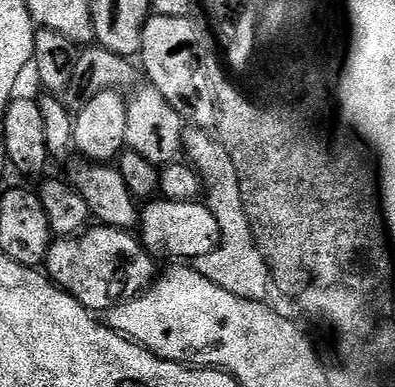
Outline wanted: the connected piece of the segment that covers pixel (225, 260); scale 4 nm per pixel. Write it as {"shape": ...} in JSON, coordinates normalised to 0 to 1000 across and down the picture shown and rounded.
{"shape":[[[504,326],[466,333],[461,390],[468,403],[473,398],[476,421],[509,463],[519,525],[534,553],[544,556],[557,594],[557,625],[547,641],[534,654],[504,659],[484,674],[484,690],[585,760],[628,775],[668,778],[678,749],[686,749],[684,703],[641,615],[610,517],[608,470],[580,393],[537,344]]]}

